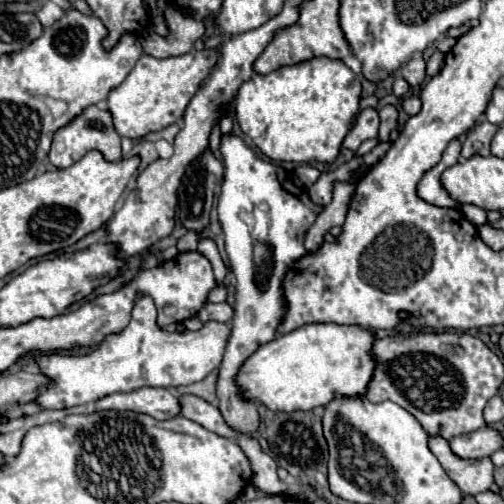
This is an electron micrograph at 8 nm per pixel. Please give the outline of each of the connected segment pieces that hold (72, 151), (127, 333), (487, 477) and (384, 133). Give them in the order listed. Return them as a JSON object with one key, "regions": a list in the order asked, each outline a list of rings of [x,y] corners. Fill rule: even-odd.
{"regions":[[[[100,104],[88,106],[72,122],[68,122],[66,126],[62,126],[62,128],[56,130],[54,140],[52,140],[52,148],[48,152],[48,160],[56,168],[66,168],[66,166],[70,166],[70,158],[74,162],[78,162],[90,150],[100,150],[106,156],[106,160],[110,160],[110,162],[122,158],[120,136],[114,132],[114,124],[110,120],[110,112],[106,112],[106,108],[100,106]]],[[[142,296],[136,300],[130,324],[118,334],[108,334],[88,354],[34,354],[32,360],[50,380],[48,390],[38,394],[34,402],[42,410],[62,410],[92,404],[114,392],[132,392],[144,386],[178,388],[194,384],[220,366],[228,334],[230,326],[218,322],[206,322],[198,332],[166,332],[156,324],[156,308],[150,296]]],[[[434,436],[428,442],[432,454],[438,458],[446,474],[452,478],[452,482],[464,492],[464,494],[480,494],[490,488],[494,482],[492,472],[494,464],[490,458],[480,458],[480,460],[458,460],[454,452],[450,452],[448,440]]],[[[384,106],[380,110],[380,132],[378,132],[378,142],[386,142],[390,132],[398,126],[398,112],[394,106]]]]}

